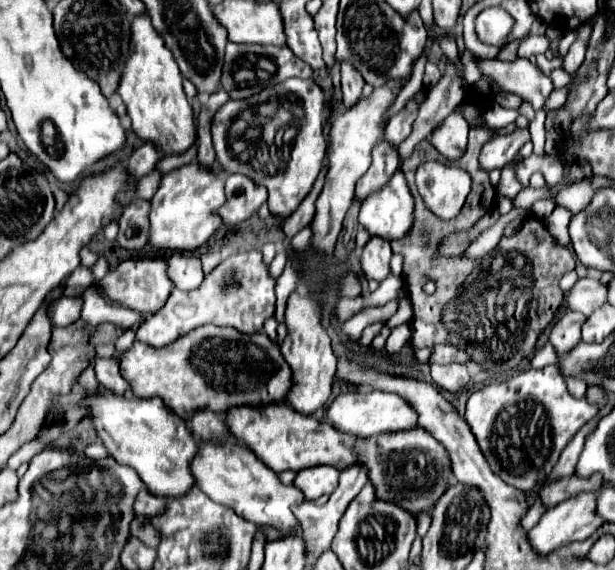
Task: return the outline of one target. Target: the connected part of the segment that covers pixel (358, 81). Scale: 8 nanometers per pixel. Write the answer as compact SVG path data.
M340 61L340 73L342 73L342 101L346 107L352 107L362 95L364 79L350 61Z

